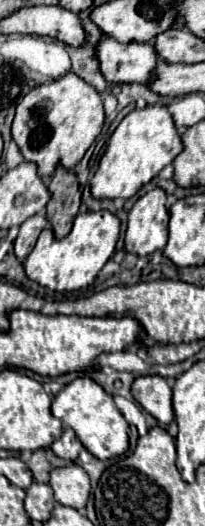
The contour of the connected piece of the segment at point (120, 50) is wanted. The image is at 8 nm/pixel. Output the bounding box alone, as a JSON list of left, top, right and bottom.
[98,36,160,84]

